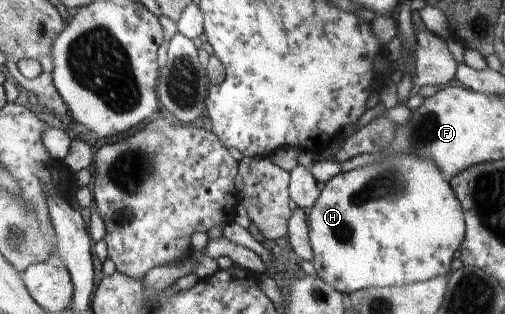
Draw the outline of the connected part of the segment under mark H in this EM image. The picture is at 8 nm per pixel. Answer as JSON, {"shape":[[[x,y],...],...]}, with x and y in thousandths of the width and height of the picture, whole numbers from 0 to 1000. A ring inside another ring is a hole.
{"shape":[[[774,494],[749,513],[745,522],[729,525],[699,545],[675,548],[644,583],[644,599],[634,608],[624,653],[608,672],[610,758],[618,793],[618,828],[628,882],[636,885],[648,908],[663,927],[685,933],[709,930],[717,920],[737,914],[794,914],[800,908],[844,898],[865,879],[885,882],[899,828],[897,812],[917,774],[923,752],[923,717],[917,697],[917,669],[893,608],[893,592],[863,525],[840,500],[818,500],[812,494]]]}

